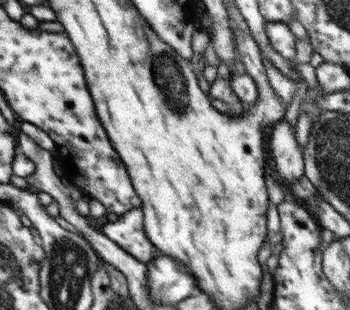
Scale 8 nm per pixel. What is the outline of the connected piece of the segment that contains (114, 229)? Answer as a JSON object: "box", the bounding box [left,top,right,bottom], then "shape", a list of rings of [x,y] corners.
{"box":[103,208,160,263],"shape":[[[132,208],[118,215],[115,222],[109,222],[103,227],[103,234],[139,262],[148,263],[160,256],[145,234],[144,214],[140,208]]]}

